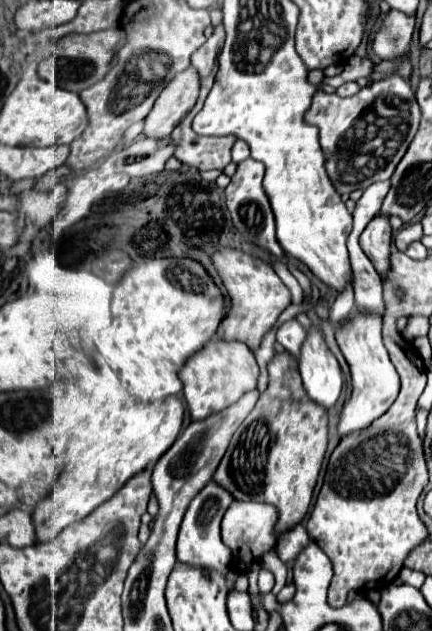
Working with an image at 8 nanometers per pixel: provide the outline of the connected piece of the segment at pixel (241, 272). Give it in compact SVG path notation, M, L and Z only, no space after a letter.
M222 249L214 253L214 265L222 277L222 287L230 293L232 305L226 313L226 319L220 325L220 335L226 341L244 341L252 351L260 347L262 337L274 327L280 313L290 305L290 291L278 279L270 265L262 265L260 259L254 259L236 249Z

